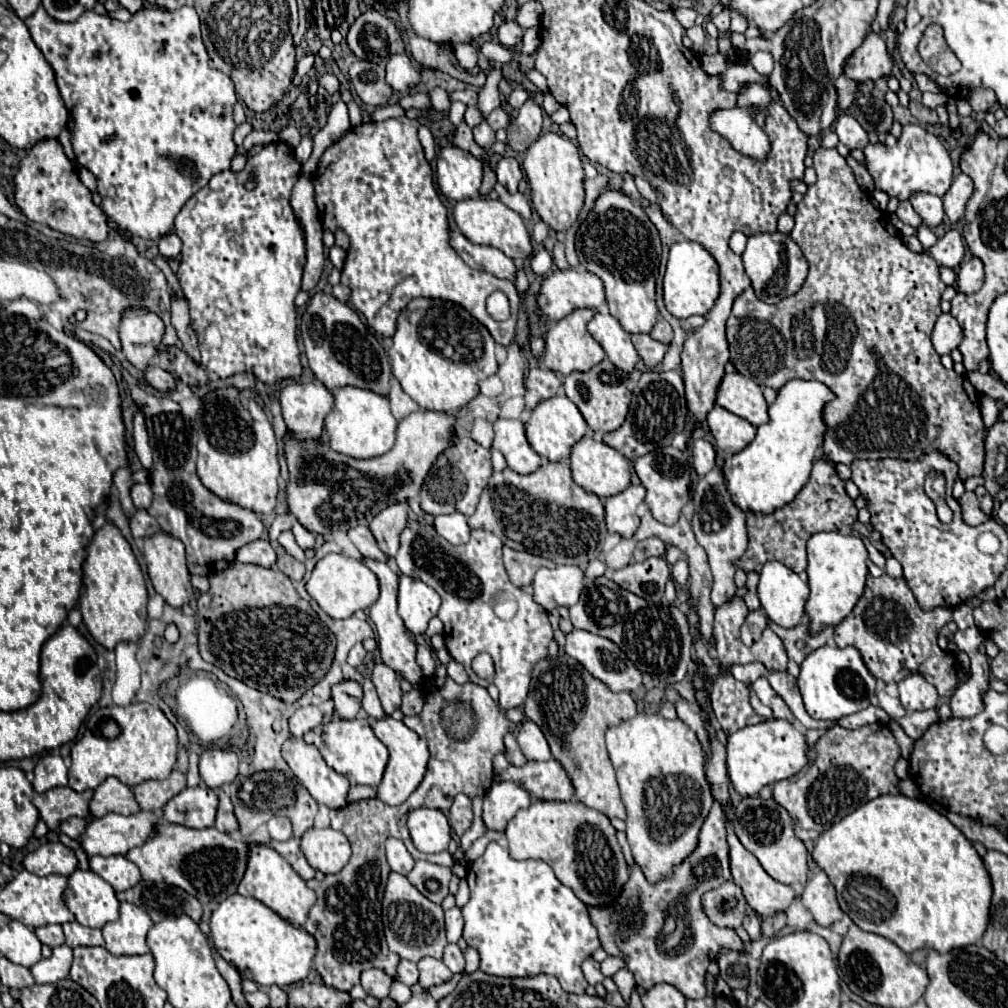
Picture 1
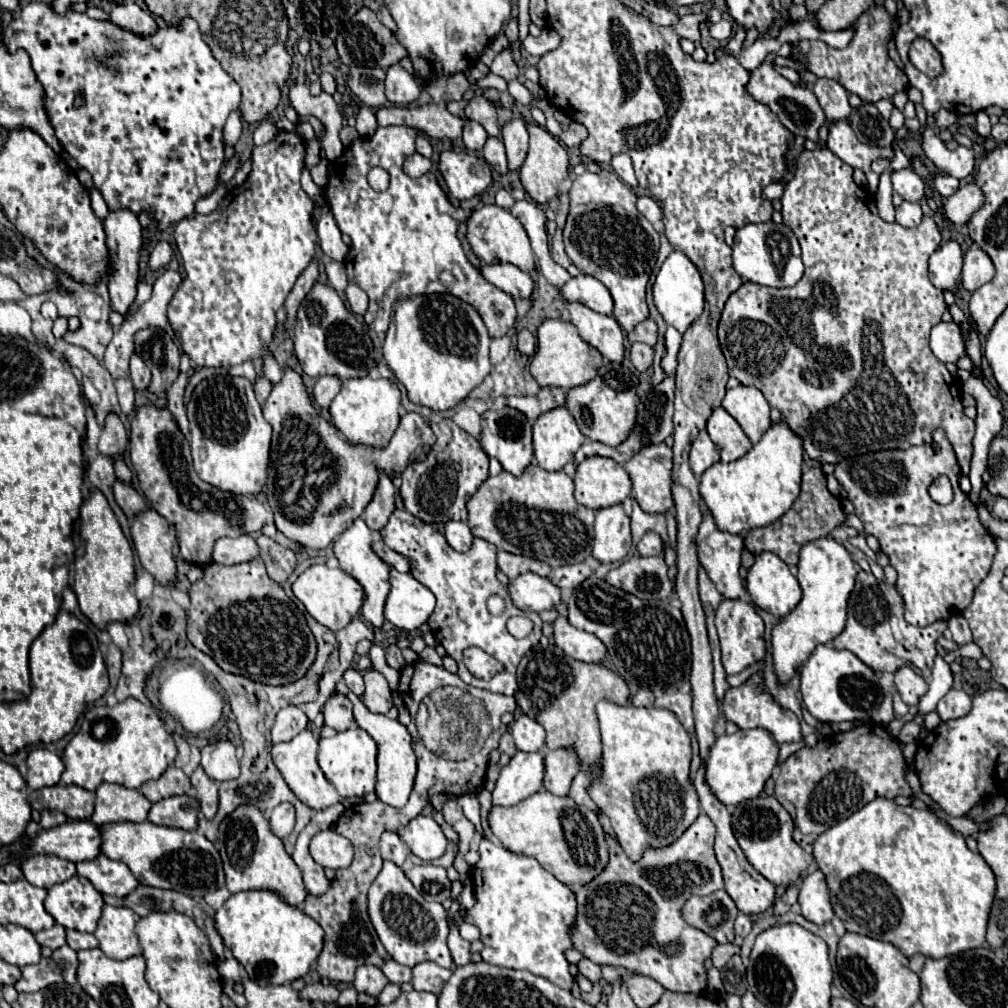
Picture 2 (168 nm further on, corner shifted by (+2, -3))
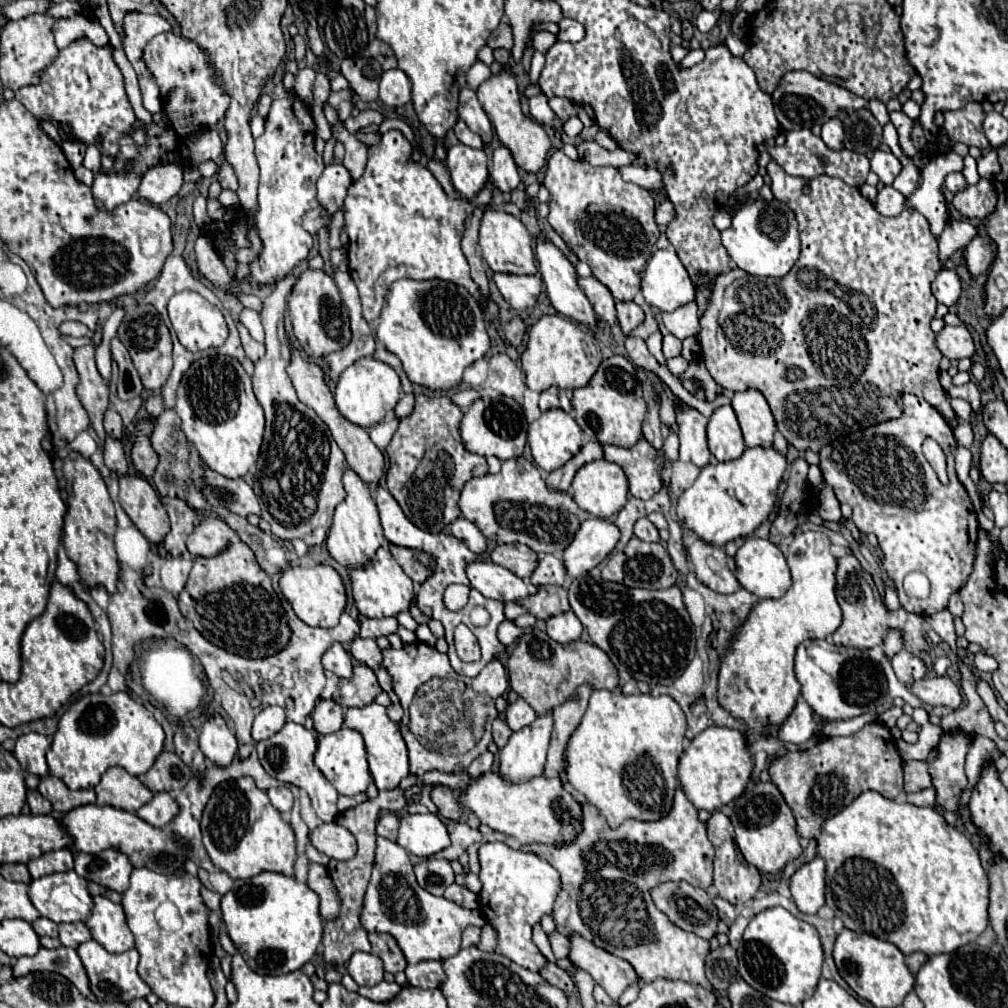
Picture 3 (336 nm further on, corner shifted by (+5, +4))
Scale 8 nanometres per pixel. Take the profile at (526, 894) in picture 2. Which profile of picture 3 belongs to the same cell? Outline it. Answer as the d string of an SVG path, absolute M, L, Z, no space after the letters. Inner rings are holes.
M501 841L483 843L479 847L479 865L479 879L483 885L479 893L479 907L487 923L497 933L495 953L529 971L545 969L549 961L533 943L533 929L541 923L543 915L553 915L553 903L561 891L561 879L557 871L543 857L515 851Z

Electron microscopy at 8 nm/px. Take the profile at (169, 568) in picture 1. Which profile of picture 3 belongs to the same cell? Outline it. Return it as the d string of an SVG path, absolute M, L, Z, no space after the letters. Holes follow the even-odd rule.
M121 477L119 479L119 503L133 521L133 525L153 545L161 545L171 529L169 515L161 505L157 491L143 477Z

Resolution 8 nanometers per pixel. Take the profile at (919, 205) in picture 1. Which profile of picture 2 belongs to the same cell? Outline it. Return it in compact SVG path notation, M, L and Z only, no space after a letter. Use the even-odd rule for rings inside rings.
M912 168L892 170L890 180L892 180L894 192L898 192L908 202L918 202L926 196L926 186L924 186L922 178Z

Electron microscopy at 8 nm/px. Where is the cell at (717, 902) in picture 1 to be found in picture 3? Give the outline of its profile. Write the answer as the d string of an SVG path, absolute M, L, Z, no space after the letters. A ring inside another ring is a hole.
M661 883L653 891L653 901L681 929L697 933L707 941L717 935L719 911L705 889L689 883Z

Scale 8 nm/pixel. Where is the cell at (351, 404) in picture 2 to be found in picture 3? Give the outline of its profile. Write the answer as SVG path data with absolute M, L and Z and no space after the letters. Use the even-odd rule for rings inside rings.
M373 357L359 359L351 367L347 367L335 385L335 405L339 413L349 423L359 427L377 425L385 417L385 413L391 413L395 409L399 399L401 399L399 375L389 365L375 361Z

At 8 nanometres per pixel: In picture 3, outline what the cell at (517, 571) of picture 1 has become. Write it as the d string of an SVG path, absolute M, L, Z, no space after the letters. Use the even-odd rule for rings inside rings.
M499 543L491 551L491 561L501 567L507 567L509 571L513 571L515 575L519 575L523 579L529 579L533 575L533 571L537 569L537 553L525 545L517 545L517 543L511 543L511 545Z

